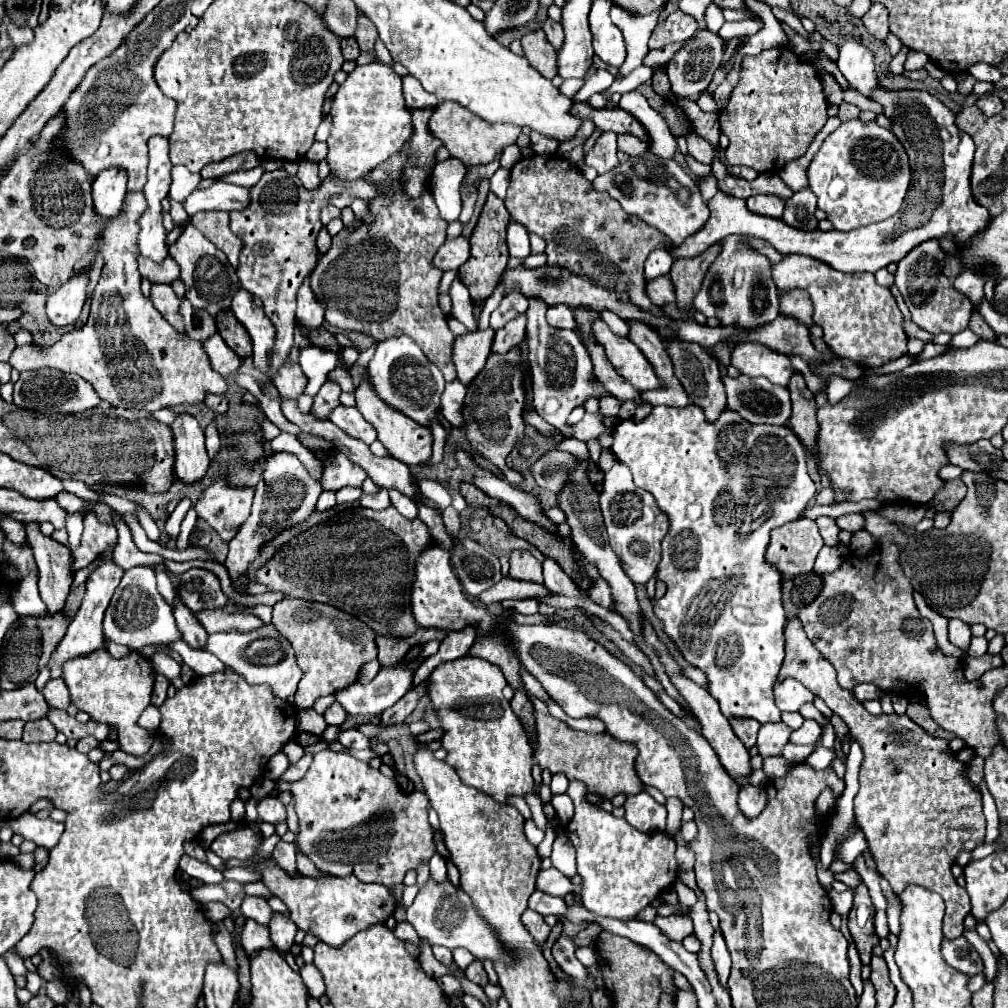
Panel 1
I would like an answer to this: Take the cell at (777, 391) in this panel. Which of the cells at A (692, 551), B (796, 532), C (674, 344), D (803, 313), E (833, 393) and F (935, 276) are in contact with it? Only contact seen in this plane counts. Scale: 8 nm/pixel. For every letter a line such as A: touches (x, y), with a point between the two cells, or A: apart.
A: touches (752, 422)
B: apart
C: touches (724, 391)
D: apart
E: apart
F: apart

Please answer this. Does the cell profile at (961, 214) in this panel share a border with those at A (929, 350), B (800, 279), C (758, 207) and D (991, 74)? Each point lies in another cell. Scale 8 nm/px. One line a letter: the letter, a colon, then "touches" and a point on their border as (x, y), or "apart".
A: apart
B: touches (828, 264)
C: touches (760, 214)
D: apart

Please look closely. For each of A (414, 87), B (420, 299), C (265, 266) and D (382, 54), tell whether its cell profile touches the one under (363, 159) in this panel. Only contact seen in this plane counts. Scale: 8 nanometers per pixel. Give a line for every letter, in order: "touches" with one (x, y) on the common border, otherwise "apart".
A: touches (404, 96)
B: touches (401, 149)
C: touches (351, 179)
D: touches (385, 64)

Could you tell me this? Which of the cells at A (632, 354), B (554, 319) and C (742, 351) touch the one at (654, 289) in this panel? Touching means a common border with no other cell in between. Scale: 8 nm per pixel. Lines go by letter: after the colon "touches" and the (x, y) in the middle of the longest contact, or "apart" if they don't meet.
A: apart
B: apart
C: apart

